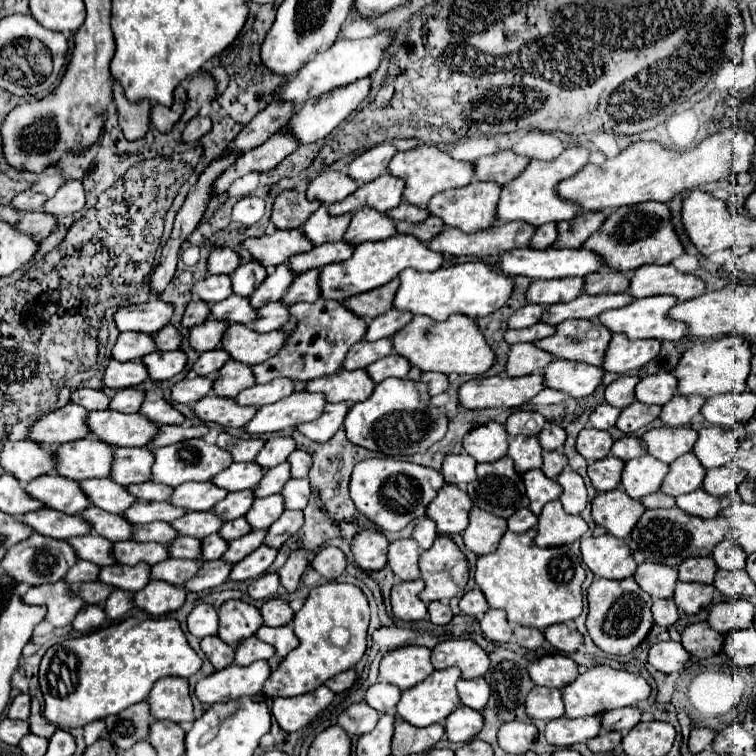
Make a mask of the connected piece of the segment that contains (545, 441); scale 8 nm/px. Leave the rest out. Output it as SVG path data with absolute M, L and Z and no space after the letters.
M548 424L538 434L538 438L540 438L540 444L544 450L560 450L566 442L566 432L556 424Z

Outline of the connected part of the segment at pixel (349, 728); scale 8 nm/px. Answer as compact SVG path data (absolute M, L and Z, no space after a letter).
M358 702L358 704L352 704L348 706L340 718L338 718L338 724L350 734L350 736L362 736L366 732L370 732L376 724L378 724L378 718L380 714L370 708L366 702Z

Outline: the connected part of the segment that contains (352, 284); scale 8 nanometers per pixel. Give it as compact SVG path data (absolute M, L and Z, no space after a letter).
M394 234L388 240L380 240L380 242L364 242L360 246L354 246L354 252L348 260L338 262L338 264L328 264L320 268L320 298L324 300L336 300L336 302L344 302L350 296L374 290L378 286L384 286L386 282L390 282L392 278L396 278L404 268L414 268L418 272L430 272L430 270L438 270L442 266L442 254L428 250L428 246L424 242L420 242L418 238L412 238L410 234Z

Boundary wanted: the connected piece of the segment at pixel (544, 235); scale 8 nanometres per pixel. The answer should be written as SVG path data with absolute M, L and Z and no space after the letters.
M548 222L548 224L540 226L540 228L536 228L536 232L530 238L528 246L534 248L534 250L546 250L548 246L552 246L554 240L556 240L556 224Z

